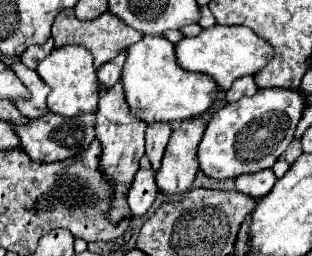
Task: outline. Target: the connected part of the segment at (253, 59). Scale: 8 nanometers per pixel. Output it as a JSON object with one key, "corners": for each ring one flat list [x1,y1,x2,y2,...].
{"corners":[[219,24,203,30,195,38,183,38,181,42,175,44,175,52,177,52,177,62,181,64,181,68,209,74,223,90,229,90,237,78,259,72,273,58,273,46,265,38,257,36,251,28,219,26]]}

